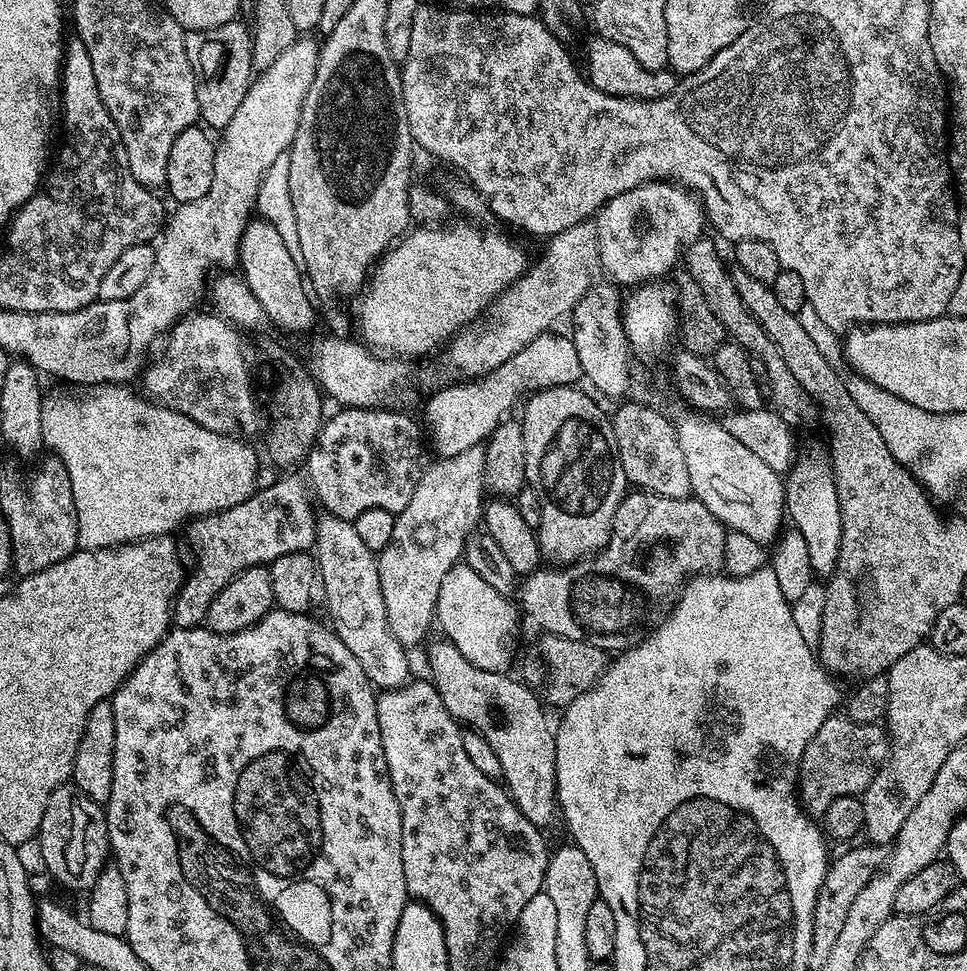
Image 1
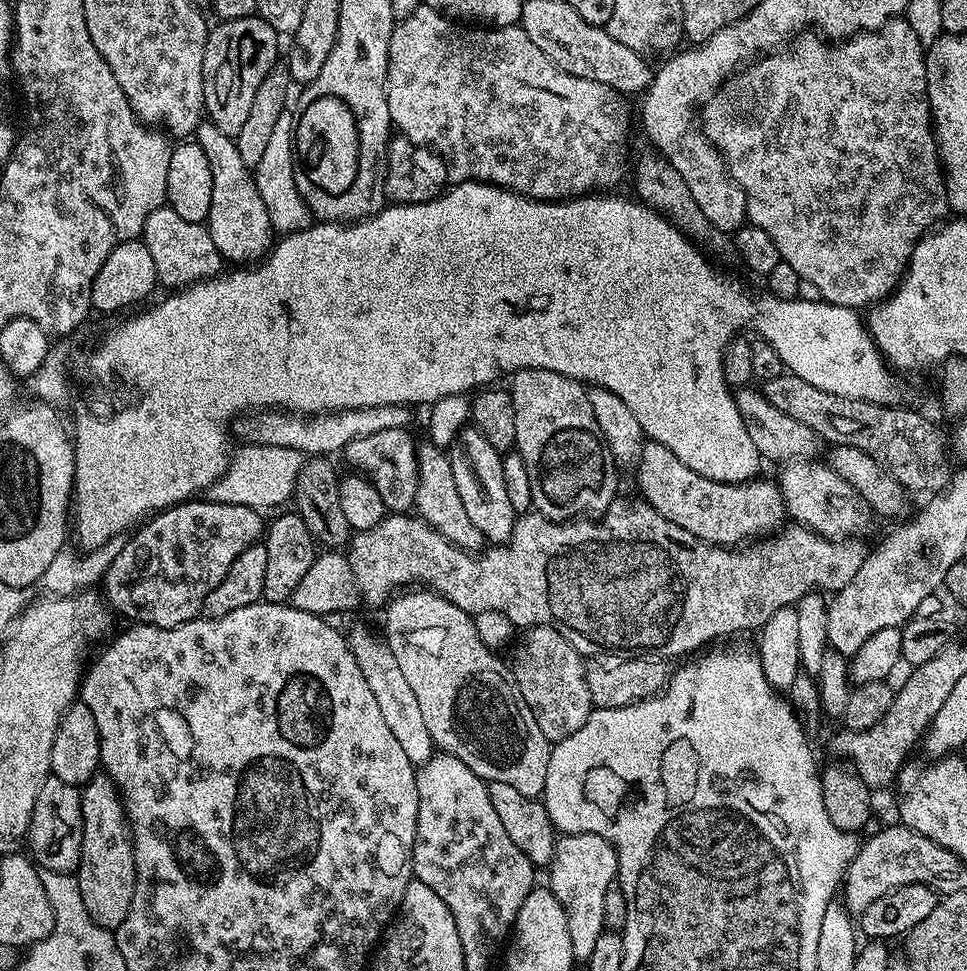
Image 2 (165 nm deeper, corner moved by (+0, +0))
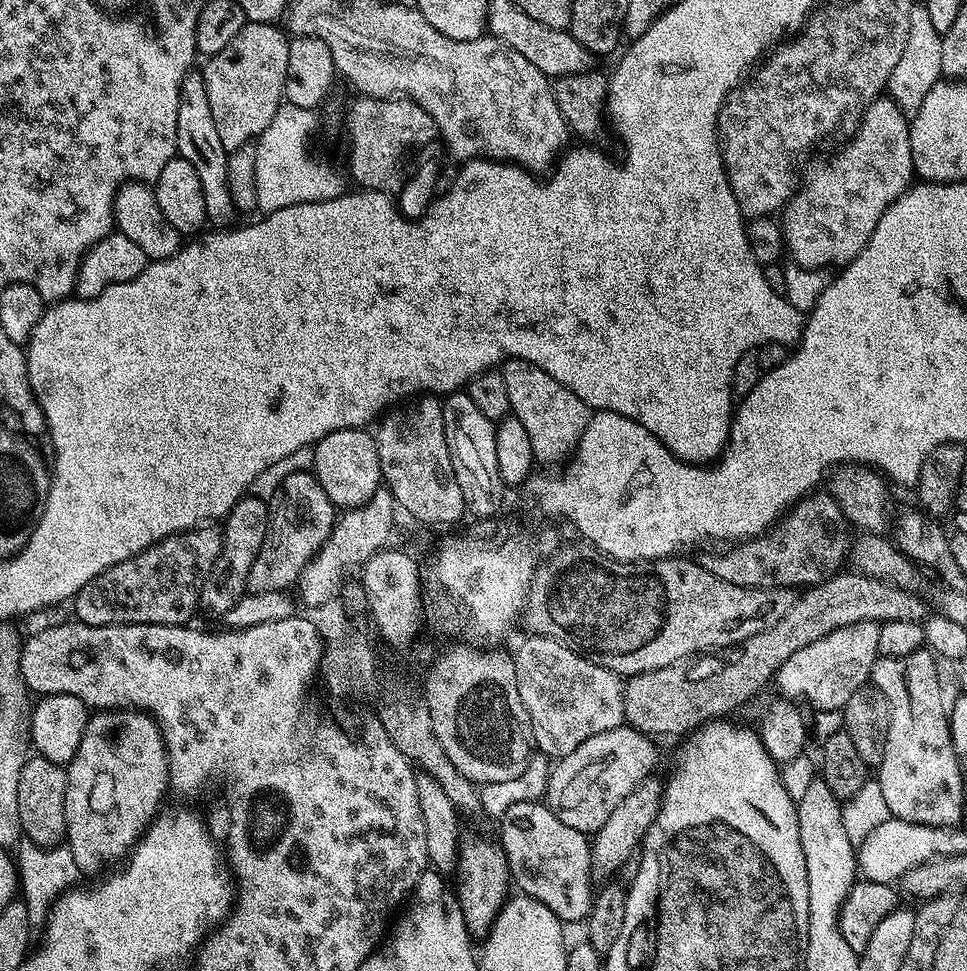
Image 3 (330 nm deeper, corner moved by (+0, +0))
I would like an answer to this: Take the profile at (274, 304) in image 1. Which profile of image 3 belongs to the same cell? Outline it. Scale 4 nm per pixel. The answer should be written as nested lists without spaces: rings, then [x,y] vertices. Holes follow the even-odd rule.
[[[193,70],[186,74],[178,98],[178,142],[176,151],[179,159],[190,162],[198,173],[198,182],[202,182],[202,198],[206,198],[206,214],[213,221],[228,220],[234,216],[236,207],[230,198],[230,186],[226,182],[228,152],[218,139],[218,130],[214,130],[214,118],[210,114],[210,98],[206,98],[204,73]]]

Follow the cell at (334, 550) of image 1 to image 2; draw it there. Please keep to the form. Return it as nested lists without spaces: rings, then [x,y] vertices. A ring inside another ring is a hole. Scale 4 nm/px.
[[[368,628],[354,629],[352,633],[347,633],[346,639],[354,654],[354,662],[358,662],[358,670],[362,670],[366,677],[366,683],[370,685],[370,691],[374,693],[374,699],[382,709],[382,719],[386,721],[386,726],[390,726],[394,739],[401,744],[406,758],[410,758],[413,766],[424,764],[434,755],[430,730],[426,730],[426,722],[422,719],[422,710],[414,698],[414,690],[406,683],[402,670],[398,670],[398,662],[394,659],[388,641],[383,635],[376,633],[375,636]]]

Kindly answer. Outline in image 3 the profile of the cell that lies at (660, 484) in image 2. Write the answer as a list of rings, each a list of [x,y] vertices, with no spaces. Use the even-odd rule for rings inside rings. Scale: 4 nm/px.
[[[817,490],[807,498],[800,500],[777,523],[768,529],[767,533],[750,540],[737,543],[729,552],[720,552],[717,556],[703,557],[704,567],[710,570],[722,582],[734,582],[734,586],[743,588],[791,588],[793,590],[807,590],[813,584],[821,584],[831,576],[836,575],[845,567],[850,556],[850,525],[844,517],[844,512],[838,502],[827,490]]]

